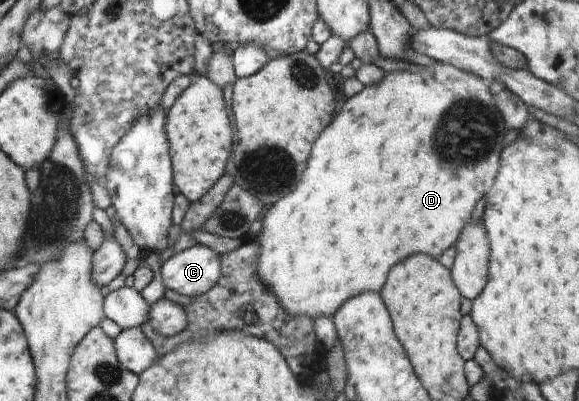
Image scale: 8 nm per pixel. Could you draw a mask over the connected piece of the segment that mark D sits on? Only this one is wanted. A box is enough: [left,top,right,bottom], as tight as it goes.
[246,62,508,320]

